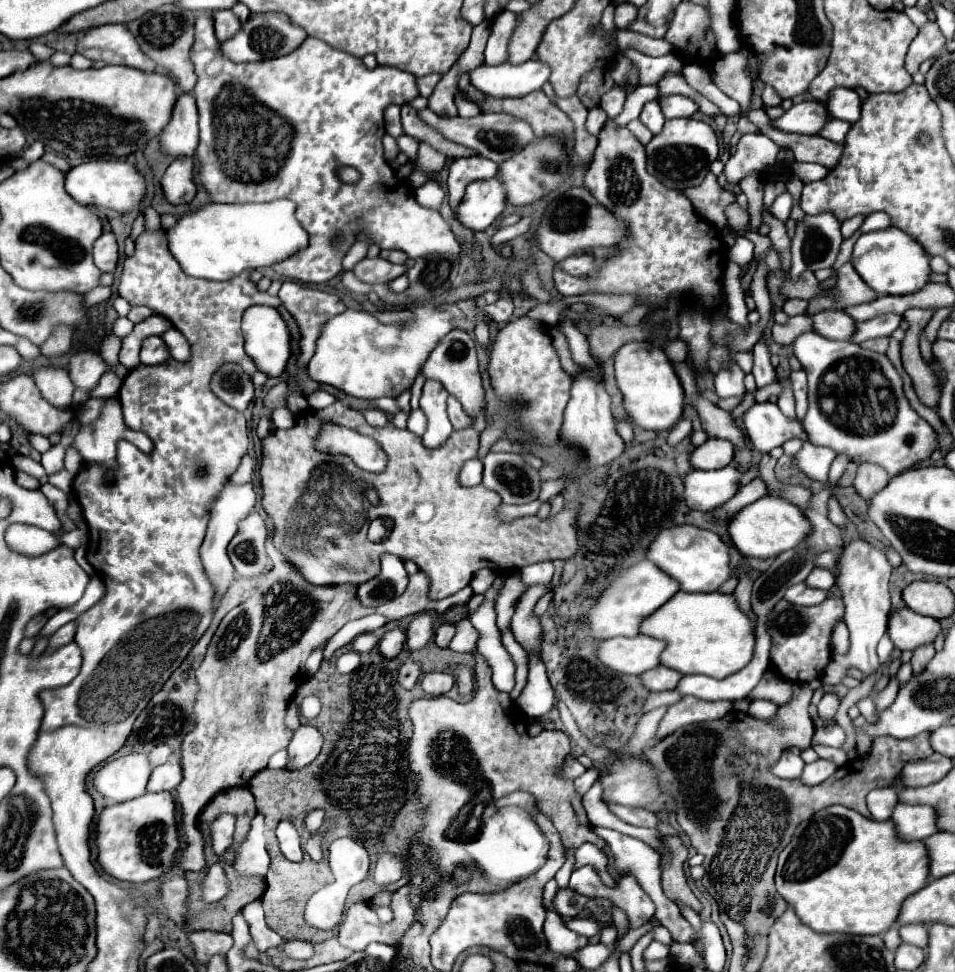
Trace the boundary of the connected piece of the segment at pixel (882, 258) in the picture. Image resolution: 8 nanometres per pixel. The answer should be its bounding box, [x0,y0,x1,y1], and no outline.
[852,226,930,294]

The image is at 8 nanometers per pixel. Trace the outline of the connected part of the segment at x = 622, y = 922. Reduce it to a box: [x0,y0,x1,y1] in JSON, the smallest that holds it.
[610,906,628,936]

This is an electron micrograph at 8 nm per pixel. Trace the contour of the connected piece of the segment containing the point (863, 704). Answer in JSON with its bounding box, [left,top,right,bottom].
[856,696,878,724]

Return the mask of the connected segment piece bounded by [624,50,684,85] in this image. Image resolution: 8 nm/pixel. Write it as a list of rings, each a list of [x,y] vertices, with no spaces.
[[[626,50],[624,56],[628,56],[638,66],[639,85],[657,84],[662,76],[666,76],[666,72],[680,72],[684,68],[682,58],[672,52],[660,58],[650,58],[636,50]]]

